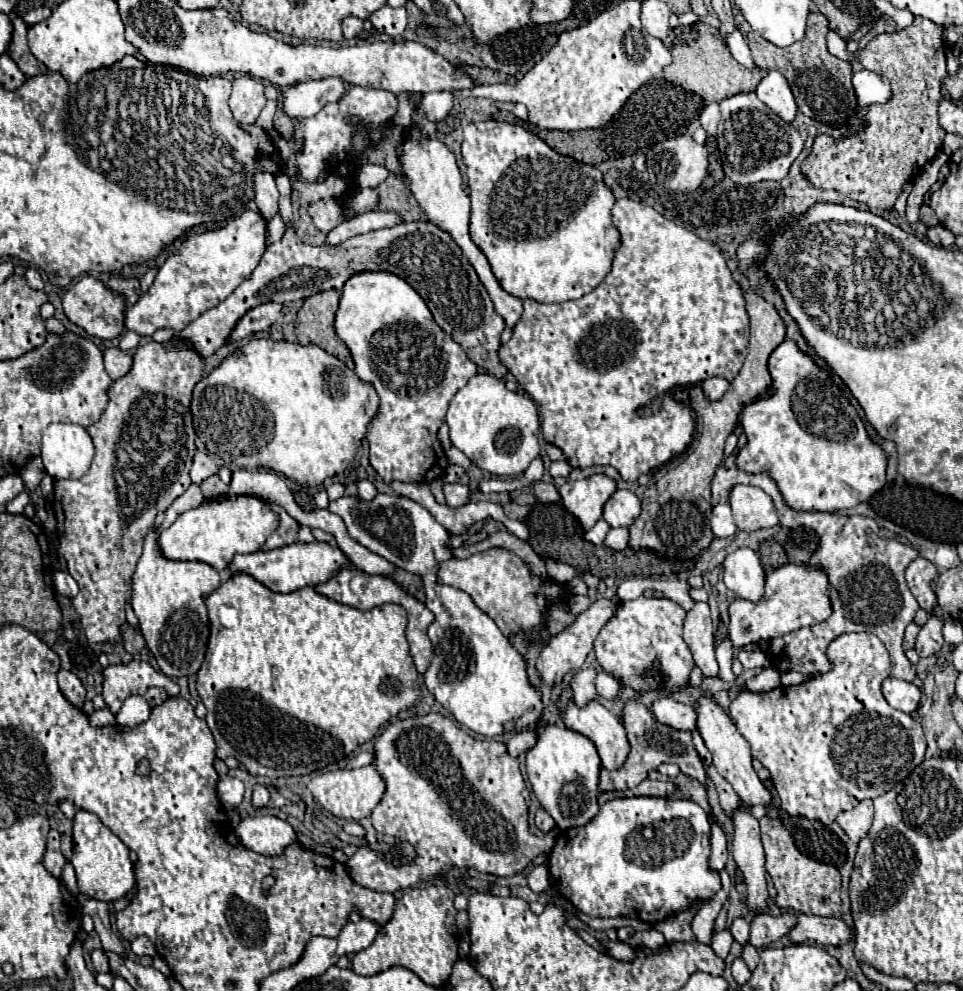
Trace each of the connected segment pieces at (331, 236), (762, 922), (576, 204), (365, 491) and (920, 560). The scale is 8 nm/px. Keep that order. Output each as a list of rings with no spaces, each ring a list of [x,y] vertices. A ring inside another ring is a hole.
[[[369,211],[369,213],[361,213],[361,215],[353,217],[353,219],[345,219],[333,231],[329,231],[323,245],[339,245],[341,241],[347,241],[347,239],[351,239],[355,235],[369,233],[369,231],[375,231],[375,229],[393,227],[393,225],[399,225],[399,223],[403,223],[403,221],[393,211]]]
[[[785,911],[779,917],[765,915],[765,913],[757,915],[751,921],[749,943],[755,947],[769,947],[777,939],[781,939],[785,933],[789,933],[789,929],[793,929],[793,925],[797,925],[797,915],[791,911]]]
[[[495,119],[469,123],[463,129],[461,153],[463,153],[463,163],[467,167],[467,179],[469,179],[467,185],[469,185],[469,197],[471,197],[471,239],[485,253],[485,257],[491,263],[493,275],[497,277],[499,285],[507,293],[511,293],[519,299],[535,299],[539,303],[561,303],[561,301],[583,297],[585,293],[593,291],[605,279],[605,275],[611,271],[613,253],[617,251],[617,245],[621,245],[621,235],[617,233],[617,227],[611,221],[611,209],[615,205],[613,191],[605,185],[601,171],[595,165],[579,163],[573,157],[559,155],[549,145],[545,145],[545,141],[541,141],[541,137],[537,137],[533,131],[529,131],[517,123],[505,123],[505,121],[495,121]]]
[[[361,479],[361,481],[357,483],[357,487],[359,487],[357,495],[359,495],[361,499],[367,499],[367,501],[371,501],[371,499],[377,495],[377,489],[375,489],[375,485],[373,485],[369,479]]]
[[[919,555],[905,569],[905,577],[907,577],[907,585],[913,593],[913,597],[917,599],[919,607],[925,609],[927,613],[933,613],[933,609],[937,605],[937,595],[931,589],[931,579],[937,577],[935,565],[929,559]]]

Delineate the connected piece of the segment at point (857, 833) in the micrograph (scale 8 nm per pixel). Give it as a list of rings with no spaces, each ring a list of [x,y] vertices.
[[[865,799],[859,805],[855,805],[851,811],[843,811],[837,815],[837,823],[855,843],[859,843],[859,839],[867,835],[871,821],[873,821],[873,801],[871,799]]]

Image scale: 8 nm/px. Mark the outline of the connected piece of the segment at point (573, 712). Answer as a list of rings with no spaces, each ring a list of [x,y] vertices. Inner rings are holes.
[[[571,701],[563,713],[563,721],[571,731],[577,731],[593,741],[605,769],[621,769],[627,761],[629,739],[625,727],[599,701],[591,701],[585,709]]]

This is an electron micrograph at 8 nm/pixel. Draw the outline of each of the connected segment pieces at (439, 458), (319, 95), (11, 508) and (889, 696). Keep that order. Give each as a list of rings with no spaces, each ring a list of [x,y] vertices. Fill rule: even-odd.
[[[355,273],[353,277],[349,277],[349,281],[345,281],[345,285],[343,285],[343,295],[341,295],[339,311],[337,311],[337,319],[335,319],[335,331],[337,331],[337,337],[341,337],[341,339],[347,343],[347,347],[349,347],[349,351],[351,351],[351,355],[353,355],[353,361],[355,361],[355,375],[357,375],[359,379],[363,379],[363,381],[369,381],[369,383],[375,387],[377,395],[379,395],[379,409],[377,409],[377,415],[369,421],[369,427],[367,427],[367,441],[369,441],[369,461],[371,461],[371,467],[381,475],[381,479],[383,479],[385,483],[389,483],[389,481],[393,481],[393,479],[405,481],[405,483],[429,483],[429,481],[433,481],[433,479],[439,479],[439,477],[445,473],[449,461],[447,461],[445,451],[443,451],[443,447],[441,447],[441,443],[439,443],[439,439],[437,439],[437,429],[439,429],[441,423],[445,421],[445,413],[447,413],[447,407],[449,407],[449,401],[453,399],[453,395],[477,373],[475,363],[471,363],[469,357],[465,355],[465,351],[463,351],[447,333],[443,333],[443,329],[433,321],[433,315],[431,315],[429,307],[425,305],[425,301],[421,299],[421,295],[419,295],[405,279],[397,277],[395,273]]]
[[[339,77],[293,85],[281,93],[281,109],[291,119],[313,117],[327,103],[339,101],[339,97],[345,93],[345,87],[345,81]]]
[[[22,492],[6,505],[6,511],[11,514],[22,514],[25,506],[30,503],[30,500],[29,494]]]
[[[889,677],[883,681],[883,695],[887,703],[903,713],[913,713],[921,701],[921,689],[909,681]]]

